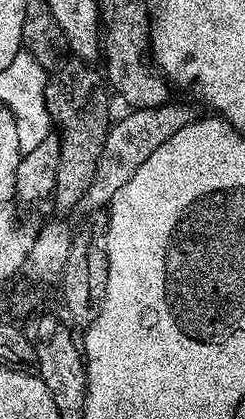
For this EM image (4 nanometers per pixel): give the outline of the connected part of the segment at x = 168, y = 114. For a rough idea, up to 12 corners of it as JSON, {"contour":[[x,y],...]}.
{"contour":[[186,103],[128,112],[108,129],[89,210],[105,208],[138,168],[196,119]]}

